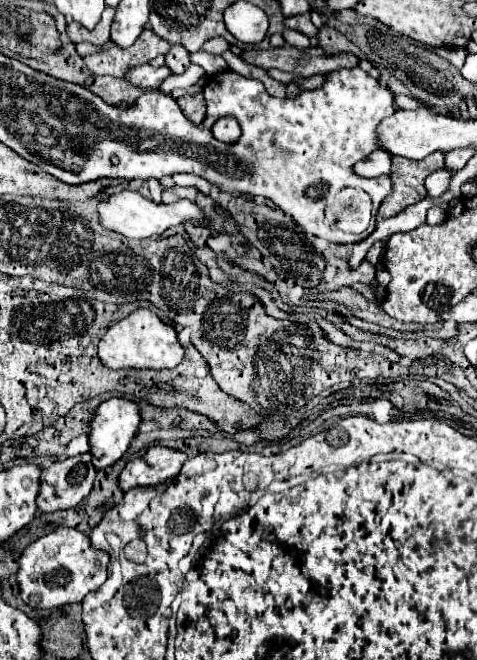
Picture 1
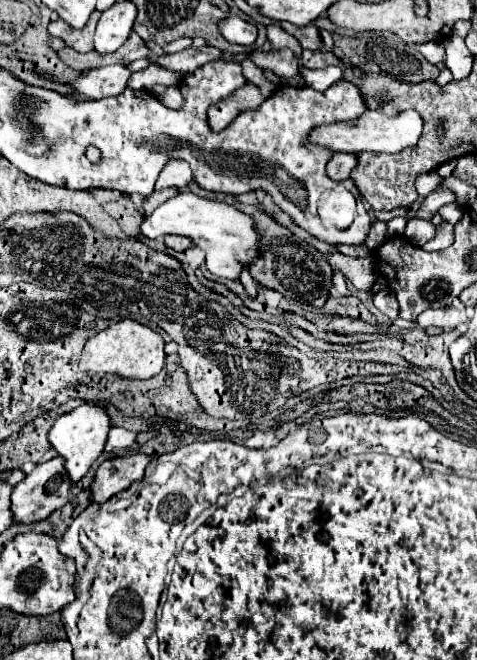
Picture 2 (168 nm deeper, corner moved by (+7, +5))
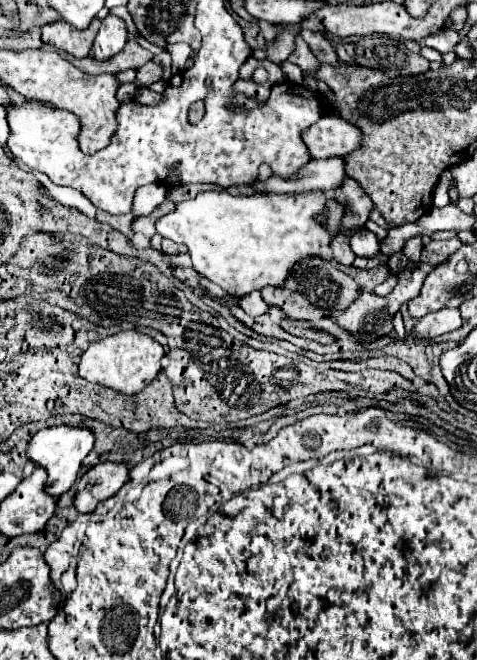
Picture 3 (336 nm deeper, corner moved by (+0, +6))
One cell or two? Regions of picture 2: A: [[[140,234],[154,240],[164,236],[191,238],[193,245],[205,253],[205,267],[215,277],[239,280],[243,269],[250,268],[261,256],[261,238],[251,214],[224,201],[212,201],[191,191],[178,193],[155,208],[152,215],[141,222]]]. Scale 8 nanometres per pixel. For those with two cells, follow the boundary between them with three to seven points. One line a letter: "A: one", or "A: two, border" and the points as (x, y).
A: one

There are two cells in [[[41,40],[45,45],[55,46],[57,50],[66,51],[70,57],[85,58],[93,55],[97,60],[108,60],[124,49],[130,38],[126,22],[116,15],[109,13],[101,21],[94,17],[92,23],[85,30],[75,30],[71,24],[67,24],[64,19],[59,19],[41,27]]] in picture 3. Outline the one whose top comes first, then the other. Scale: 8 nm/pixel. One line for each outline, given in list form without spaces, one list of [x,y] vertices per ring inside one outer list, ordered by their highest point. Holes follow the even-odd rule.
[[[109,13],[101,21],[101,26],[94,39],[93,57],[97,60],[108,60],[124,49],[130,35],[126,22]]]
[[[97,17],[85,30],[75,30],[64,19],[59,19],[41,27],[41,40],[45,45],[55,46],[57,50],[66,51],[70,57],[85,58],[93,53],[94,39],[98,35],[101,20]]]

